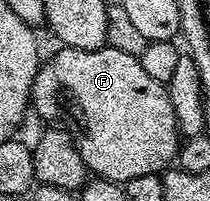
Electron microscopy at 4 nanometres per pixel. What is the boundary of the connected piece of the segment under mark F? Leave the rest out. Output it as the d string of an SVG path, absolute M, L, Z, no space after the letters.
M105 45L99 50L72 50L69 48L58 48L58 51L50 59L43 61L38 68L38 75L34 77L34 83L30 89L30 106L43 118L46 124L57 124L59 127L69 131L74 140L76 149L91 175L104 178L107 182L124 184L136 176L148 176L149 174L162 174L177 159L180 147L180 135L176 116L172 112L172 100L168 96L166 86L161 82L152 80L148 72L144 72L141 61L135 55L128 52L120 52L116 48Z

